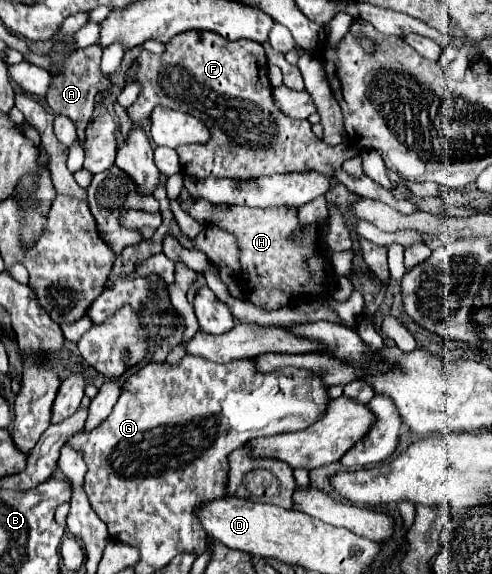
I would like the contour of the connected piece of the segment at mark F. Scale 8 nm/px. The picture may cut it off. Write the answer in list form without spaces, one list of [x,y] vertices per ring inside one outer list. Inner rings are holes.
[[[213,31],[179,33],[173,37],[173,41],[167,43],[165,53],[161,55],[155,55],[147,49],[141,51],[135,81],[143,83],[141,95],[127,109],[135,123],[145,119],[145,111],[153,111],[155,107],[167,107],[175,111],[187,111],[207,125],[211,139],[205,145],[177,147],[183,175],[189,175],[193,179],[205,179],[215,175],[243,181],[251,177],[261,177],[265,173],[301,173],[301,171],[317,171],[331,177],[333,171],[339,169],[347,157],[357,155],[357,149],[351,147],[349,143],[325,145],[325,141],[313,135],[309,121],[293,119],[275,107],[273,87],[267,77],[267,55],[261,43],[249,39],[225,41],[223,37],[217,37],[217,33]]]

